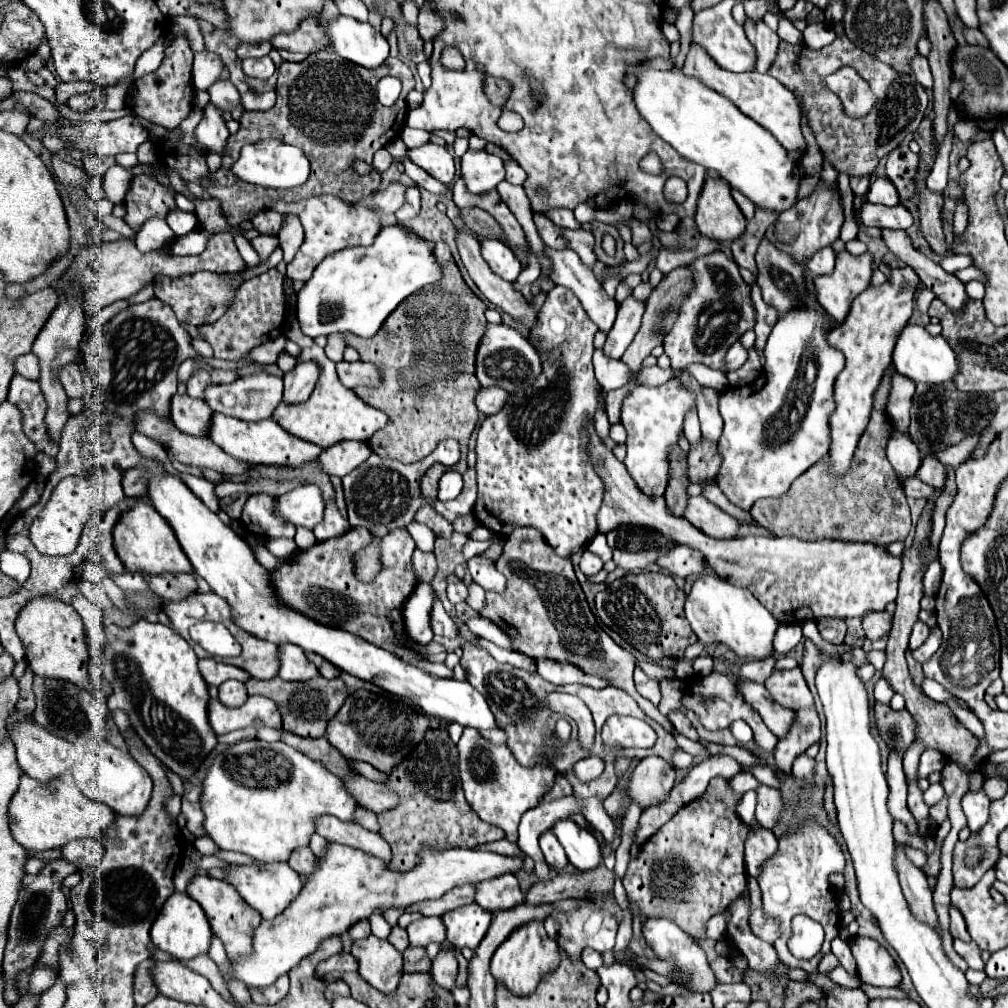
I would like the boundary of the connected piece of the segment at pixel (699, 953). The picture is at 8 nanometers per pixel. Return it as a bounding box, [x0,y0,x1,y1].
[643,919,715,991]

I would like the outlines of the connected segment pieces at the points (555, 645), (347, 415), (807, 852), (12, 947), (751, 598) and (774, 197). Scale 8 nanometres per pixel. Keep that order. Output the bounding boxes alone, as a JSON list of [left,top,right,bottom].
[[479,527,673,733],[273,335,387,449],[757,817,845,973],[3,857,77,1005],[671,573,779,679],[631,63,799,211]]

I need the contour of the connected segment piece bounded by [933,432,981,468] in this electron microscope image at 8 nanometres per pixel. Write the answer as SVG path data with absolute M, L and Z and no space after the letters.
M981 432L966 437L959 444L946 448L938 453L933 453L943 464L949 464L954 468L966 461L973 449L979 445Z

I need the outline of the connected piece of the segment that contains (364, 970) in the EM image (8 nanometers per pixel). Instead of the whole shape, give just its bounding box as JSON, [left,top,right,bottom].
[351,935,403,993]

